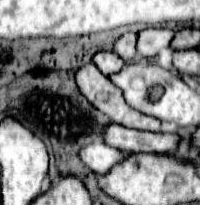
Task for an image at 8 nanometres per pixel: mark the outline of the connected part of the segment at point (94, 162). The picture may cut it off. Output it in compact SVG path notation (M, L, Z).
M91 143L79 151L79 157L89 171L103 175L125 155L121 155L121 151L113 151L111 147L105 147L105 143Z

